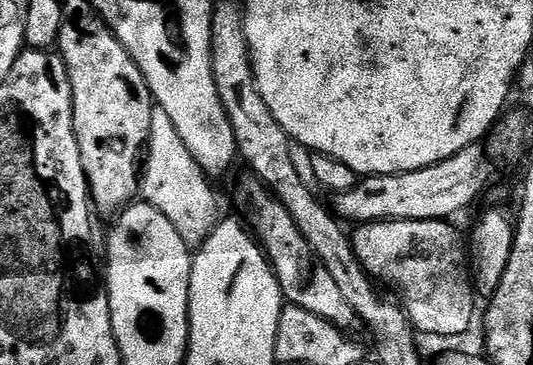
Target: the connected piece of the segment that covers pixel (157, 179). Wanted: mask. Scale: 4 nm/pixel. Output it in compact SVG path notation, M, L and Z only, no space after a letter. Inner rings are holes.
M152 110L151 138L145 148L145 166L141 171L141 195L152 207L156 207L161 213L165 213L165 217L169 217L173 229L177 229L177 233L181 233L183 240L192 249L204 246L207 240L211 238L211 232L217 226L217 218L215 219L215 191L211 188L211 183L212 180L197 165L197 161L181 141L173 121L169 121L169 117L164 111Z

